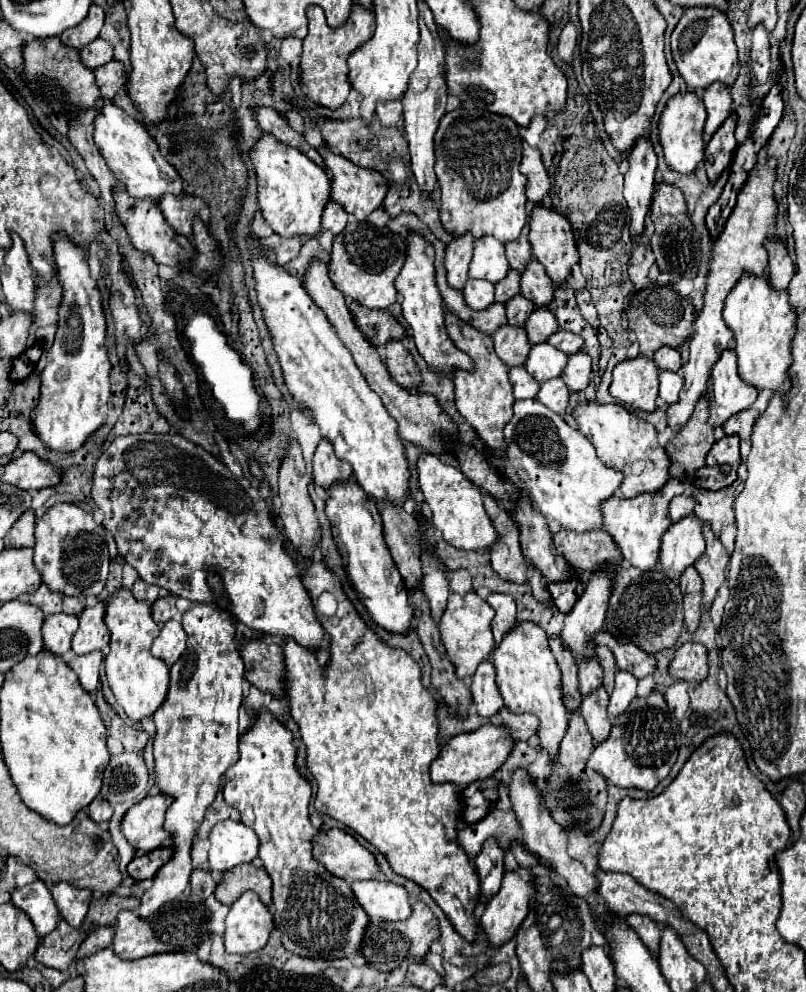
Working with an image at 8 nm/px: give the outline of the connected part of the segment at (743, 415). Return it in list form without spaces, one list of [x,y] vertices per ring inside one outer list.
[[[757,409],[741,411],[741,413],[737,413],[725,421],[723,431],[725,431],[725,435],[739,435],[741,439],[749,439],[751,431],[753,431],[753,423],[757,417],[759,417]]]

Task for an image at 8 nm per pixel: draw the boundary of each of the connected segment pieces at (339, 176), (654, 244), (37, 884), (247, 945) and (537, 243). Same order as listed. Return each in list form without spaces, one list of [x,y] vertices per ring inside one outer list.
[[[319,147],[317,149],[319,155],[323,157],[325,169],[331,175],[331,199],[335,203],[341,203],[343,209],[351,215],[355,215],[359,221],[363,221],[371,211],[375,211],[377,207],[381,207],[385,191],[387,191],[387,179],[383,175],[379,175],[373,169],[363,169],[355,163],[351,163],[349,159],[345,159],[343,155],[333,153],[329,147]]]
[[[655,183],[653,191],[653,201],[651,201],[651,221],[655,225],[655,233],[651,237],[651,249],[657,257],[657,265],[663,273],[667,273],[671,279],[677,277],[695,277],[701,251],[699,251],[699,233],[689,221],[687,215],[687,205],[683,199],[683,193],[679,187],[671,183]]]
[[[33,881],[27,887],[13,889],[11,901],[13,901],[13,905],[17,905],[21,911],[25,911],[29,915],[39,937],[49,935],[61,921],[57,905],[53,903],[53,897],[49,895],[47,885],[41,881]]]
[[[245,891],[233,905],[225,921],[225,951],[245,955],[265,947],[273,931],[273,917],[255,891]]]
[[[533,207],[531,213],[531,231],[529,231],[529,241],[531,241],[531,249],[535,259],[545,267],[547,275],[551,277],[555,287],[561,287],[561,283],[567,281],[567,277],[571,275],[573,265],[579,261],[579,253],[575,249],[575,239],[573,239],[573,231],[569,221],[555,213],[553,209],[547,207]]]

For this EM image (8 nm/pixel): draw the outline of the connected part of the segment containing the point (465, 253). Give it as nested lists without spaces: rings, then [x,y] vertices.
[[[455,235],[453,241],[445,249],[445,269],[447,269],[447,279],[453,287],[463,289],[467,281],[467,267],[471,261],[473,253],[473,235]]]

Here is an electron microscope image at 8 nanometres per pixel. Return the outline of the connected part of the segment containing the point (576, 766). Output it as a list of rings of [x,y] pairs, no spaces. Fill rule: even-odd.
[[[579,711],[569,713],[569,729],[559,745],[559,757],[551,769],[549,775],[549,793],[545,795],[547,807],[553,813],[553,819],[557,819],[563,827],[577,827],[585,833],[591,833],[601,825],[605,803],[607,803],[607,783],[605,779],[593,771],[587,769],[587,757],[593,751],[593,737],[587,731],[587,725]],[[589,805],[603,805],[603,807],[589,807]]]

